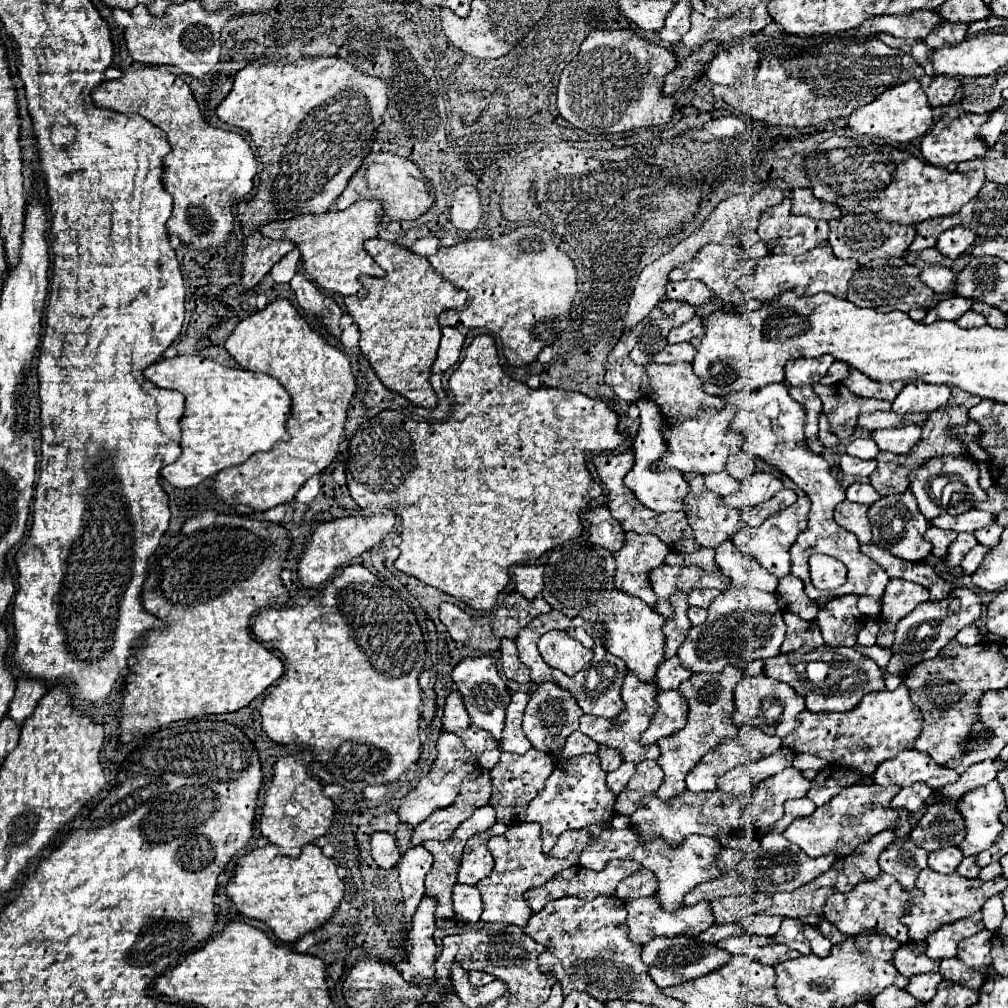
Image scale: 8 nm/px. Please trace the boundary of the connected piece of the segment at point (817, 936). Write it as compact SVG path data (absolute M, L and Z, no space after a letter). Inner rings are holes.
M806 925L806 927L804 927L804 935L806 935L806 939L810 941L810 945L812 945L812 953L814 953L814 955L818 955L818 957L826 957L826 955L830 953L832 943L830 943L818 929Z

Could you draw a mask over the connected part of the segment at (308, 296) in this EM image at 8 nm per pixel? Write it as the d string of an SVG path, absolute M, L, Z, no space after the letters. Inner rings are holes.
M298 271L292 281L290 281L292 291L296 293L296 299L300 303L300 307L312 315L320 315L322 323L326 325L326 329L340 337L340 325L338 319L342 315L340 307L336 305L336 301L332 297L328 297L326 293L322 293L312 281L306 279L306 275L302 271Z

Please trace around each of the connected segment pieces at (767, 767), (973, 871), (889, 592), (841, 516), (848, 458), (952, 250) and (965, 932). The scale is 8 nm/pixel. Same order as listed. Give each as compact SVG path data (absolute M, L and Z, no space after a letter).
M780 747L774 755L730 769L726 775L722 775L722 779L718 781L718 787L730 795L752 793L762 779L790 767L792 759L794 759L794 751L790 751L790 747Z
M964 857L964 861L958 865L958 873L962 877L978 877L980 867L974 863L974 857Z
M890 579L886 585L886 593L882 597L882 621L878 617L878 645L882 649L892 649L894 643L894 625L910 613L918 603L926 601L930 591L918 583L910 583L904 579Z
M842 501L842 503L836 505L834 519L844 529L852 531L858 537L860 543L870 543L870 539L872 539L872 527L870 527L870 521L868 521L868 509L870 509L868 505Z
M842 455L840 457L840 469L848 475L854 475L854 477L868 477L874 469L876 469L876 459L858 459L858 457L852 457L852 455Z
M954 227L954 229L948 229L944 231L940 237L938 237L938 243L936 243L936 249L946 255L948 259L956 259L958 255L962 255L966 249L970 249L976 241L976 235L972 231L968 231L966 227Z
M970 915L966 919L958 919L954 923L946 923L946 927L940 927L938 931L930 933L926 937L926 955L932 959L944 959L944 957L956 957L956 947L962 939L972 937L974 933L982 931L982 915Z

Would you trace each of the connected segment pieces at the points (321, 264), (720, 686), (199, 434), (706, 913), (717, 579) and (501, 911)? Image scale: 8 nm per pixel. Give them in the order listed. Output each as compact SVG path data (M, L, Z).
M364 199L350 205L344 211L326 211L320 215L296 215L288 221L272 221L260 227L262 235L270 239L292 239L302 251L304 269L318 287L328 293L340 295L358 295L362 289L358 277L382 277L384 271L376 261L366 253L364 241L378 237L378 225L382 219L382 203L374 199Z
M730 665L730 667L722 669L720 673L694 673L688 681L680 683L678 693L686 699L686 703L690 707L688 721L686 721L684 729L676 731L674 735L658 739L658 747L660 747L658 765L664 771L664 781L662 781L660 789L656 791L658 799L670 801L670 799L682 795L686 791L684 779L696 767L696 763L702 759L702 755L706 755L708 751L718 747L718 743L722 743L726 739L734 739L734 735L738 735L738 725L732 719L732 713L734 713L732 691L740 679L742 679L742 671L734 665Z
M178 355L174 359L160 359L144 371L144 377L162 389L178 389L186 397L186 413L182 417L182 455L176 463L166 465L160 475L174 487L188 489L214 477L226 467L244 463L258 451L270 451L280 441L288 439L286 421L290 419L292 399L286 389L266 373L252 373L248 369L230 369L212 359L196 355Z
M650 895L650 897L640 897L634 901L628 901L626 911L628 911L628 929L630 929L628 937L632 943L638 943L638 945L644 945L650 939L660 937L660 935L670 937L670 935L686 933L686 935L696 937L714 923L714 915L710 915L710 903L708 901L700 901L700 903L690 905L690 907L680 907L678 911L668 913L668 911L662 911L662 907L658 907L658 899L654 895Z
M660 565L658 569L650 571L650 583L652 583L654 593L658 595L658 603L656 603L654 611L662 613L664 617L672 617L672 609L670 609L670 593L672 591L682 589L688 593L694 587L716 587L720 591L726 591L728 577L726 575L710 575L698 567Z
M518 823L518 825L510 825L506 833L490 837L488 839L488 851L492 853L496 865L494 871L480 879L476 883L476 887L482 893L482 903L484 903L484 911L482 911L482 921L486 923L514 923L518 927L526 927L526 923L532 917L532 911L524 899L524 893L532 887L540 887L542 883L546 883L552 875L556 875L558 871L578 865L580 853L606 829L606 825L596 823L590 827L582 827L582 831L564 831L558 837L558 843L554 845L554 851L550 851L550 855L542 853L542 841L540 841L540 827L538 823Z

